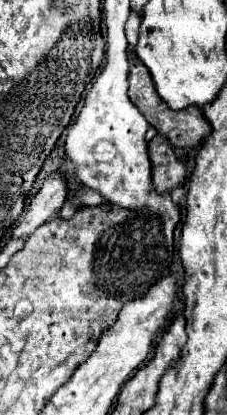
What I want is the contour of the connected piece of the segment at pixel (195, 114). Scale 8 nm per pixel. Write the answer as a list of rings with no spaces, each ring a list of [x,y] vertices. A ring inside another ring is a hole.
[[[128,48],[128,62],[130,62],[130,74],[128,74],[128,82],[130,82],[130,90],[128,96],[134,102],[134,106],[142,112],[142,116],[148,120],[150,126],[154,126],[162,136],[166,136],[170,140],[172,146],[176,148],[194,148],[202,144],[204,134],[210,134],[210,124],[204,118],[202,110],[198,106],[188,106],[188,110],[170,110],[164,100],[156,94],[154,90],[154,82],[150,78],[150,72],[146,70],[146,66],[132,54],[132,50]]]

